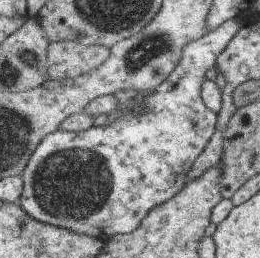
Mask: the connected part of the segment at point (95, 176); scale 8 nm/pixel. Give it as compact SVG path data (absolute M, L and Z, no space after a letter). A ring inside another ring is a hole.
M235 17L191 43L183 51L182 63L146 100L146 109L141 114L128 110L117 120L108 121L105 126L91 126L82 132L59 129L49 134L41 141L21 175L24 190L20 206L44 224L67 228L76 234L96 237L104 242L116 235L135 231L151 210L167 203L186 187L194 164L210 146L215 131L218 131L218 113L207 107L203 100L205 73L207 69L216 67L219 57L243 25L244 20Z

